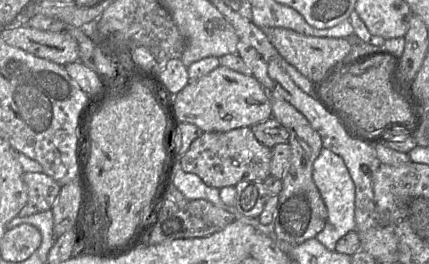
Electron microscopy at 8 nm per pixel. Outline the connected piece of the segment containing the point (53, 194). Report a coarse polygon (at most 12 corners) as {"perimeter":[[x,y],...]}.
{"perimeter":[[25,172],[28,203],[51,210],[60,185],[44,172]]}

